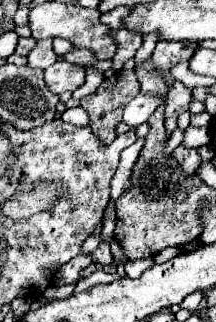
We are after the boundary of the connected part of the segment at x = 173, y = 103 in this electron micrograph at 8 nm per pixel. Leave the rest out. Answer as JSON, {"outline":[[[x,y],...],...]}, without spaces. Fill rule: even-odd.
{"outline":[[[175,81],[175,83],[169,87],[167,103],[165,103],[165,117],[167,117],[169,133],[173,133],[173,129],[177,127],[177,117],[189,109],[189,103],[191,103],[191,101],[193,101],[193,93],[191,93],[191,89],[185,87],[183,83]]]}

